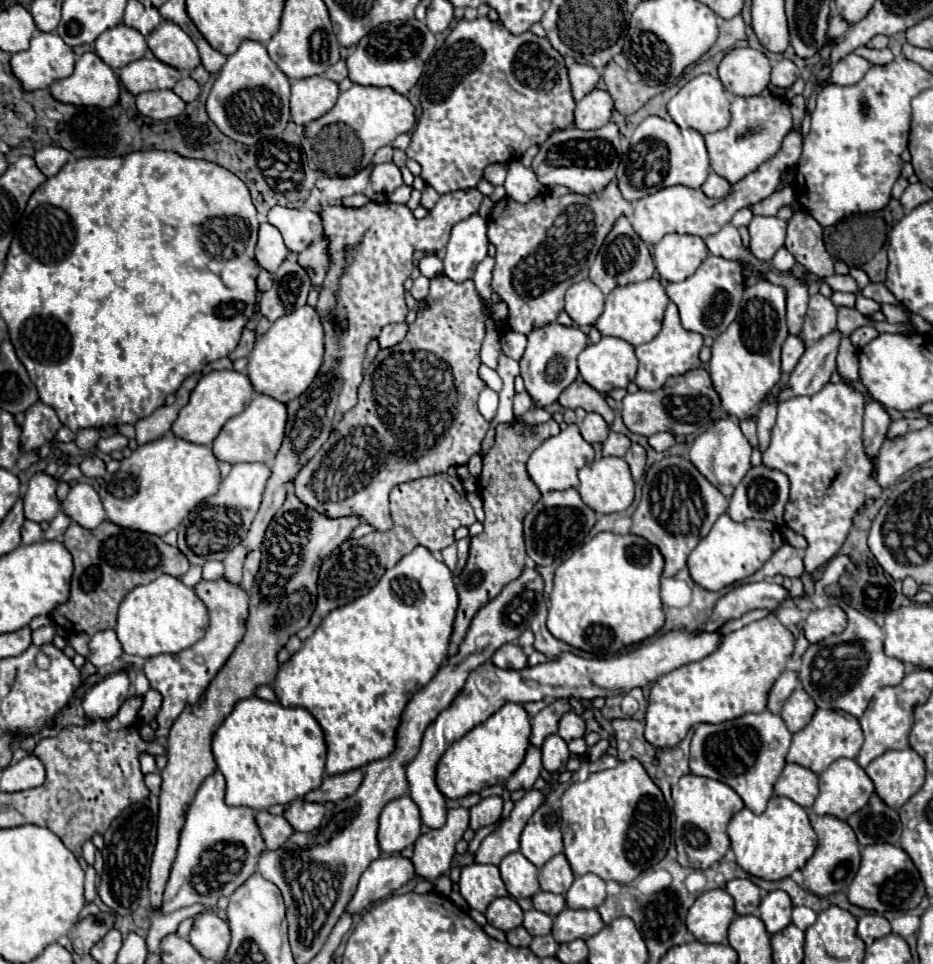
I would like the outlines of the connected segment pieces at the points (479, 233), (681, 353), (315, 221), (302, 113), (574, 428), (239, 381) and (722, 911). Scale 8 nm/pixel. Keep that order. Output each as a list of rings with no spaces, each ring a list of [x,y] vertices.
[[[479,214],[469,216],[453,226],[443,258],[443,274],[453,282],[471,280],[477,264],[487,256],[487,220]]]
[[[669,302],[667,310],[665,310],[665,318],[663,318],[663,330],[651,342],[635,346],[635,354],[637,354],[637,360],[639,360],[635,384],[641,390],[659,390],[659,386],[663,386],[669,376],[687,374],[687,370],[699,368],[701,346],[703,346],[703,336],[697,334],[697,332],[691,332],[691,330],[685,330],[681,326],[677,306],[673,302]]]
[[[273,206],[269,210],[267,220],[279,228],[285,246],[299,254],[303,252],[315,238],[323,234],[323,220],[317,210],[295,210],[287,206]]]
[[[311,76],[291,82],[291,118],[295,124],[307,124],[327,114],[337,102],[339,86],[323,76]]]
[[[569,424],[565,430],[561,430],[557,436],[547,438],[541,446],[537,446],[533,450],[533,454],[529,456],[527,462],[527,474],[529,478],[535,482],[535,486],[541,492],[551,492],[551,490],[567,490],[567,488],[575,488],[579,484],[577,478],[577,470],[585,464],[589,464],[595,456],[595,450],[591,448],[589,442],[583,440],[583,436],[579,434],[579,426],[577,424]]]
[[[213,370],[207,376],[203,376],[201,382],[195,386],[189,404],[181,408],[171,432],[193,444],[213,444],[223,424],[229,418],[241,414],[245,406],[251,402],[251,396],[253,396],[253,386],[245,374],[237,370]]]
[[[723,888],[707,890],[691,906],[687,928],[699,942],[725,942],[727,928],[735,916],[735,902]]]

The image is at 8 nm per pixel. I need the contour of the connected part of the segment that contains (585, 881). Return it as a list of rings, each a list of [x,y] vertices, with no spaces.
[[[583,874],[575,876],[565,900],[567,908],[599,908],[605,896],[605,882],[595,874]]]

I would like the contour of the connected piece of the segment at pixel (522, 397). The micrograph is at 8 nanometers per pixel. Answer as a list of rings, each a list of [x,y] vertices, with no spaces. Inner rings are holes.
[[[527,392],[515,394],[515,398],[513,398],[513,412],[517,416],[523,414],[523,412],[527,412],[527,410],[531,410],[531,408],[533,408],[533,402],[531,402],[531,396]]]

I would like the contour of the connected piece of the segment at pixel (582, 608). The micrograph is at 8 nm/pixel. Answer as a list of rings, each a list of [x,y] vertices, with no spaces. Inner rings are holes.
[[[599,532],[555,570],[547,628],[551,630],[551,634],[555,634],[555,638],[567,642],[573,648],[585,650],[595,658],[611,658],[621,648],[637,644],[663,628],[665,614],[659,598],[661,572],[663,556],[659,548],[645,538],[635,534],[621,536],[613,532]]]

